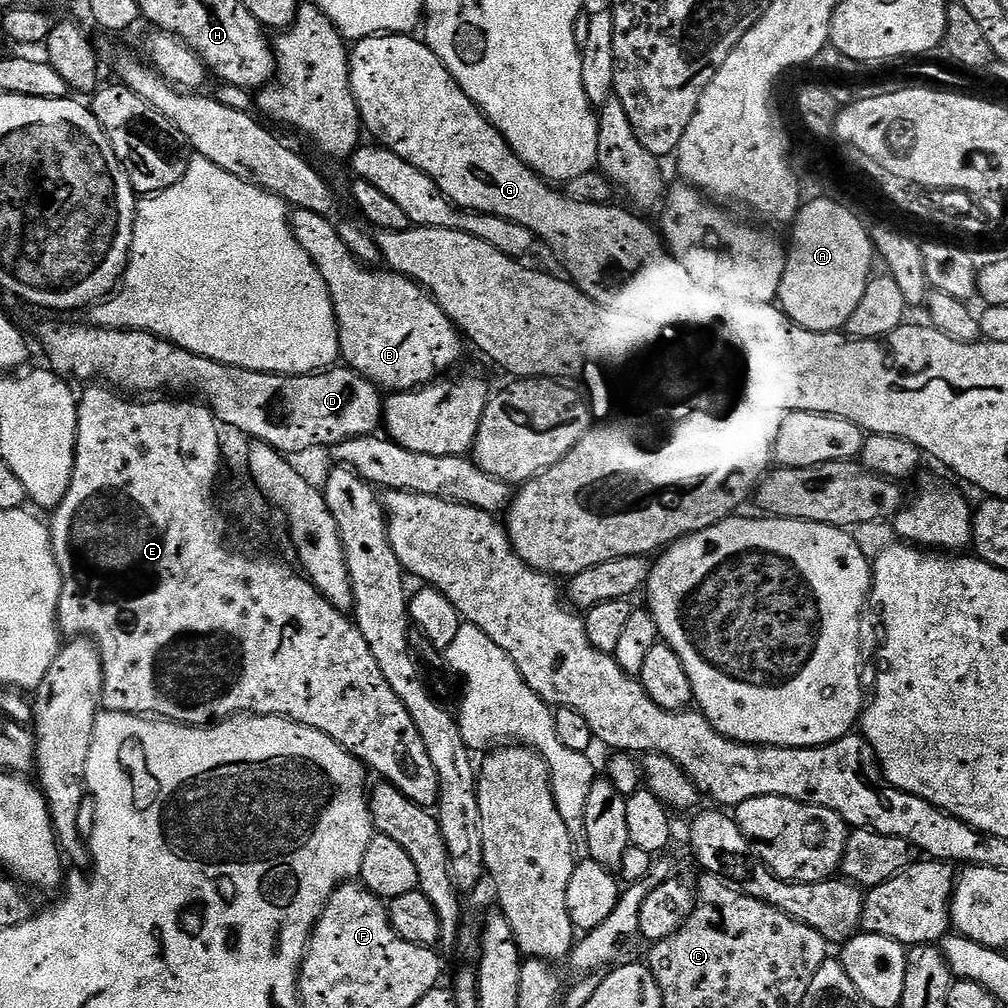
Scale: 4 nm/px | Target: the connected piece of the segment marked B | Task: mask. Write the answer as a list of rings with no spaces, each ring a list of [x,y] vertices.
[[[301,208],[290,216],[298,246],[310,254],[310,262],[314,262],[318,274],[322,274],[322,282],[328,284],[330,312],[334,317],[335,335],[340,338],[338,352],[344,355],[343,363],[389,393],[408,392],[451,373],[465,345],[442,306],[410,278],[359,264],[346,250],[340,228],[332,222],[327,216]]]

